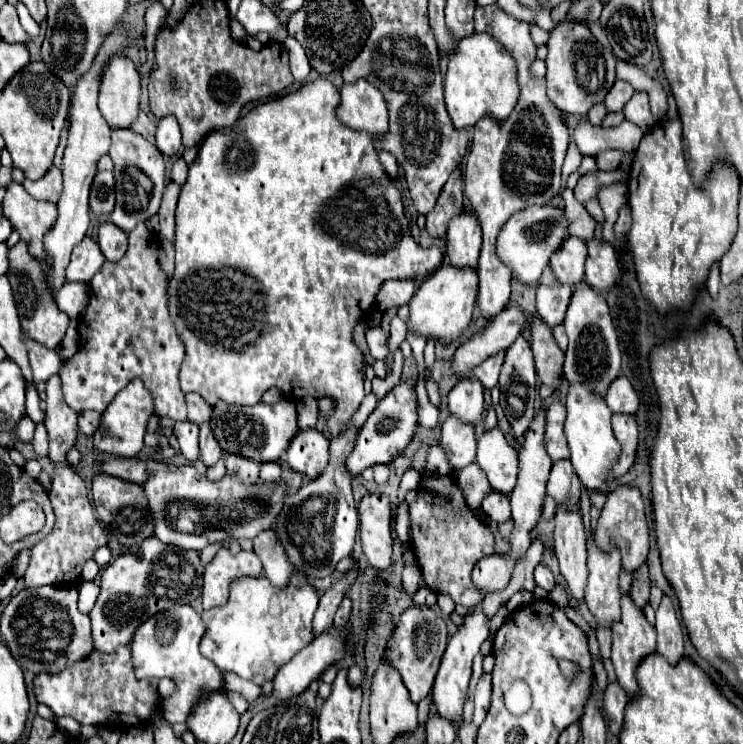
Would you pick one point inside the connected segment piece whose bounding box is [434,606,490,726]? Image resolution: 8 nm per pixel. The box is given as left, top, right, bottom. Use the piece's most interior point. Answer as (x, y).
(451, 684)

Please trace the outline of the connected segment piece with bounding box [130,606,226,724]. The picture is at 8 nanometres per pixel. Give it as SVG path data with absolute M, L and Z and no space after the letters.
M174 606L170 610L158 612L148 622L144 622L130 644L132 648L132 662L136 668L138 678L170 678L176 684L176 692L168 698L168 704L164 704L164 718L174 722L186 722L186 718L192 714L196 704L204 700L212 692L224 692L224 672L204 658L198 650L200 638L204 636L204 622L200 614L194 612L192 606Z

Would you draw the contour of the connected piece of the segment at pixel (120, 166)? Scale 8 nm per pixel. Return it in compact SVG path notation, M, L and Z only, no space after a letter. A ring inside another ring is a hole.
M112 130L110 156L114 160L114 178L116 178L116 208L110 214L110 220L124 232L130 232L138 222L148 220L160 208L160 200L166 186L164 160L154 144L134 134L132 130Z

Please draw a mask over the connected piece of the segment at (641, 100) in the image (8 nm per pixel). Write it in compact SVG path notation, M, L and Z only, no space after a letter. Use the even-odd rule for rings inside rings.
M634 92L634 96L630 98L630 102L624 106L624 114L626 120L640 126L644 132L650 130L656 120L650 114L650 106L648 106L648 94L646 92Z

